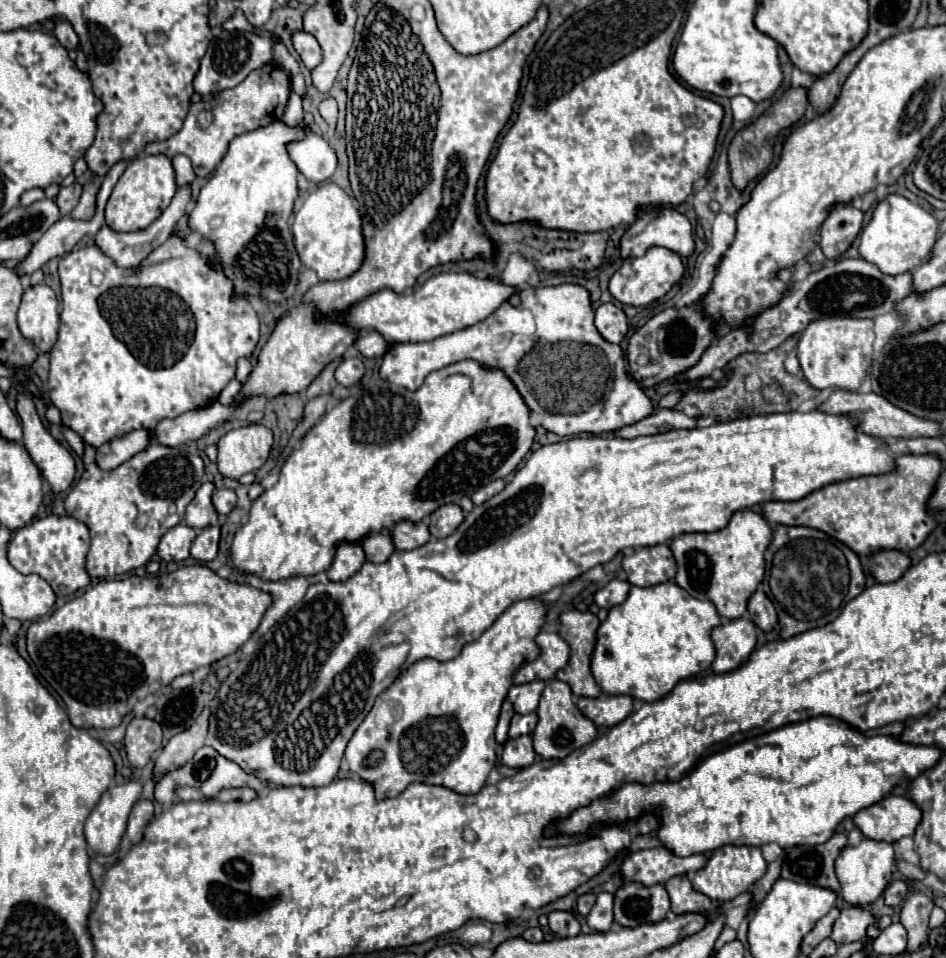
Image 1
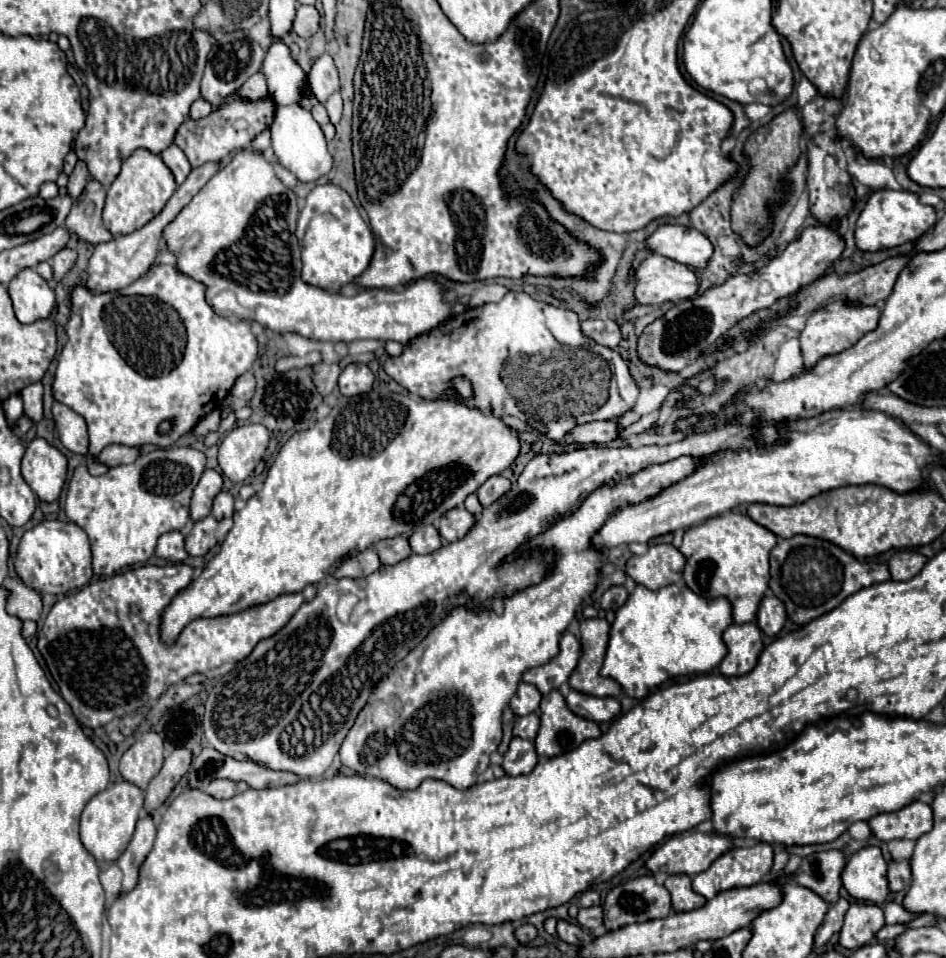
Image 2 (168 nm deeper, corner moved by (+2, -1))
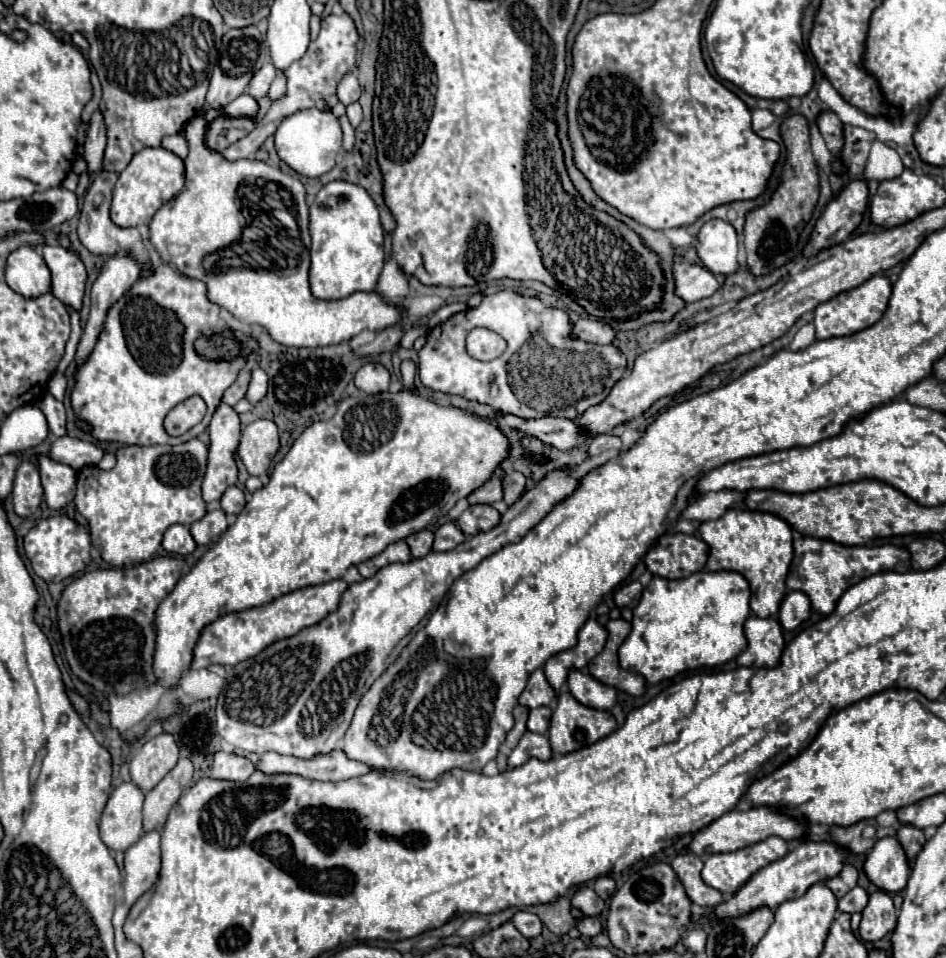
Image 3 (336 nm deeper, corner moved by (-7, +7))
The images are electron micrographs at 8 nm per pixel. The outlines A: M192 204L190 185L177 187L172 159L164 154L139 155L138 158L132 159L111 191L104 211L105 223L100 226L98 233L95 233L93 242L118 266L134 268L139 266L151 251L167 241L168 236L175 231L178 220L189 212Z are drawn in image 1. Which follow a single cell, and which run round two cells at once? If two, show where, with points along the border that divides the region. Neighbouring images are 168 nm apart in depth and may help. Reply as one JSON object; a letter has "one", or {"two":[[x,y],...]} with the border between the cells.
{"A":{"two":[[178,187],[162,212],[142,229],[125,232],[117,231],[105,221]]}}

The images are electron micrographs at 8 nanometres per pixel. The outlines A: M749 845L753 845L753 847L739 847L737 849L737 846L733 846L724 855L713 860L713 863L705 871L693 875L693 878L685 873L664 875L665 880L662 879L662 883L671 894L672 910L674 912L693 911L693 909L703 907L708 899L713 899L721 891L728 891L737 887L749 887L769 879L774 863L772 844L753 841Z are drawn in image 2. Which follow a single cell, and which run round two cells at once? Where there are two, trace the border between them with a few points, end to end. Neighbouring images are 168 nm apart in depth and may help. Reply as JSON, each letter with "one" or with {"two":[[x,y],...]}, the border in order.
{"A":{"two":[[692,878],[691,887],[707,899]]}}

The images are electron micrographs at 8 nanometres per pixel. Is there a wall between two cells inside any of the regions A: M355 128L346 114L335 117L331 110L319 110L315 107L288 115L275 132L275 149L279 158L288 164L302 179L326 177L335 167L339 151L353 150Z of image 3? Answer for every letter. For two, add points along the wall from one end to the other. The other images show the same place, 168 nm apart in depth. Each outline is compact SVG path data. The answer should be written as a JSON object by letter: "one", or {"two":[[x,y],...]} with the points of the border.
{"A":{"two":[[339,118],[342,134],[343,149]]}}

